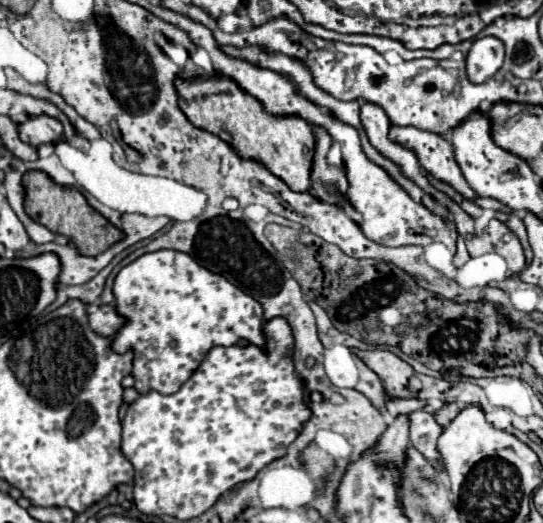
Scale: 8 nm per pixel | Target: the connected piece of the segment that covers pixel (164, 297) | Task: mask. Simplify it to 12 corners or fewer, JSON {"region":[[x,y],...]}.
{"region":[[185,252],[113,284],[139,394],[177,392],[215,346],[265,344],[261,304]]}

